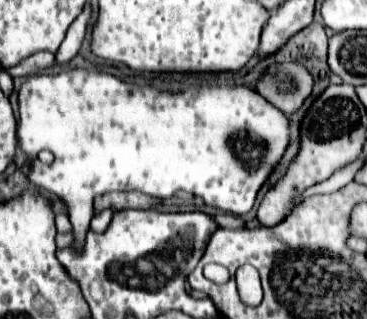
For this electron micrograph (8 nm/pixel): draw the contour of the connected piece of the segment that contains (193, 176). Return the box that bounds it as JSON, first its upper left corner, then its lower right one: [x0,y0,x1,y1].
[18,68,288,252]

